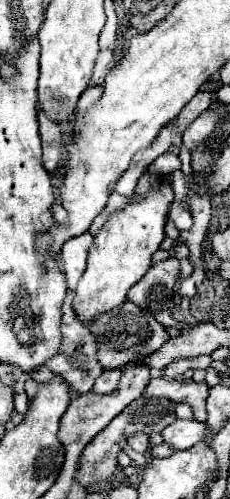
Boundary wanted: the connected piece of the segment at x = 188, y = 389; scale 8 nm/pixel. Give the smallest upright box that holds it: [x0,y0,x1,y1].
[144,379,210,423]

